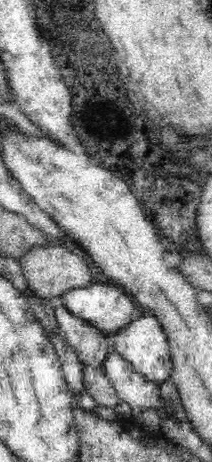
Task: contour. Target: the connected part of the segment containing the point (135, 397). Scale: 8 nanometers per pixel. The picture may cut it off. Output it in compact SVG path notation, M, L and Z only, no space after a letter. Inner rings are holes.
M114 346L105 357L103 373L112 382L119 399L129 403L133 418L141 409L158 407L158 411L162 411L159 385L150 383L142 375L136 374L130 365L115 353Z

